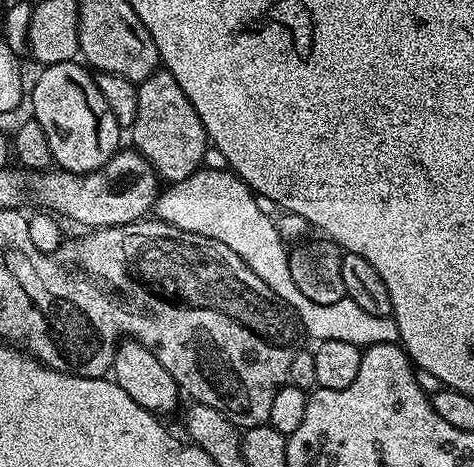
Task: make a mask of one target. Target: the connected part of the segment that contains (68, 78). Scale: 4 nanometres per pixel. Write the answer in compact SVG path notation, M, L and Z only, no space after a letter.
M77 60L51 64L40 72L42 74L31 82L31 118L47 132L54 163L72 174L90 174L103 168L122 145L123 128L115 120L111 108L107 108L107 100L103 100L103 92L99 92L96 77Z

